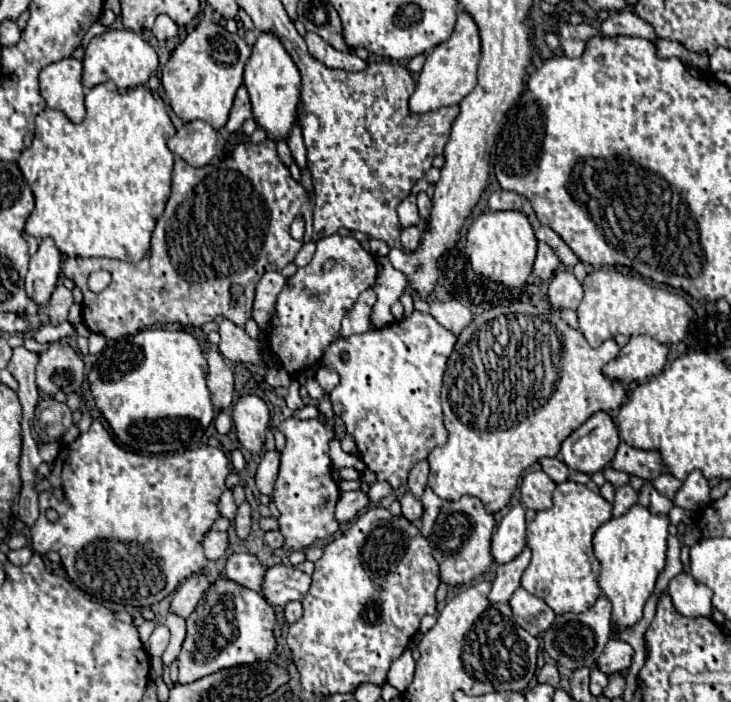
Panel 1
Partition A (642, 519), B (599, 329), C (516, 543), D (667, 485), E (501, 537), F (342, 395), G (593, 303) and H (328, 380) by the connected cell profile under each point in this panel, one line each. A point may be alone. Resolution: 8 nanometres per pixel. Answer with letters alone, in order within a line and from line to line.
A
B G
C E
D
F
H

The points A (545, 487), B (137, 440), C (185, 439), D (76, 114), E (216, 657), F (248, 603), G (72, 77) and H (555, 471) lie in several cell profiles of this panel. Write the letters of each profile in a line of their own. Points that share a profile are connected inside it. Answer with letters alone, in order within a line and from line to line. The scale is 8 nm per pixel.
A
B C
D G
E F
H

